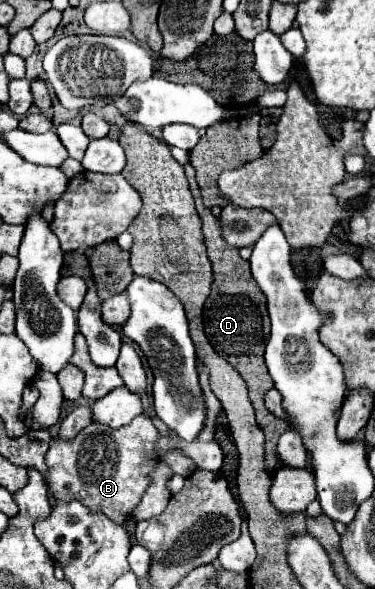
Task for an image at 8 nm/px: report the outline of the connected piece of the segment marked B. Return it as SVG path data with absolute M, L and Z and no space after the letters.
M138 415L130 425L110 429L100 423L90 423L72 441L52 441L46 453L46 465L50 471L50 491L58 499L80 501L92 511L100 511L116 523L124 523L130 511L140 503L144 489L148 487L150 469L158 463L154 449L154 437L158 431L150 417Z

